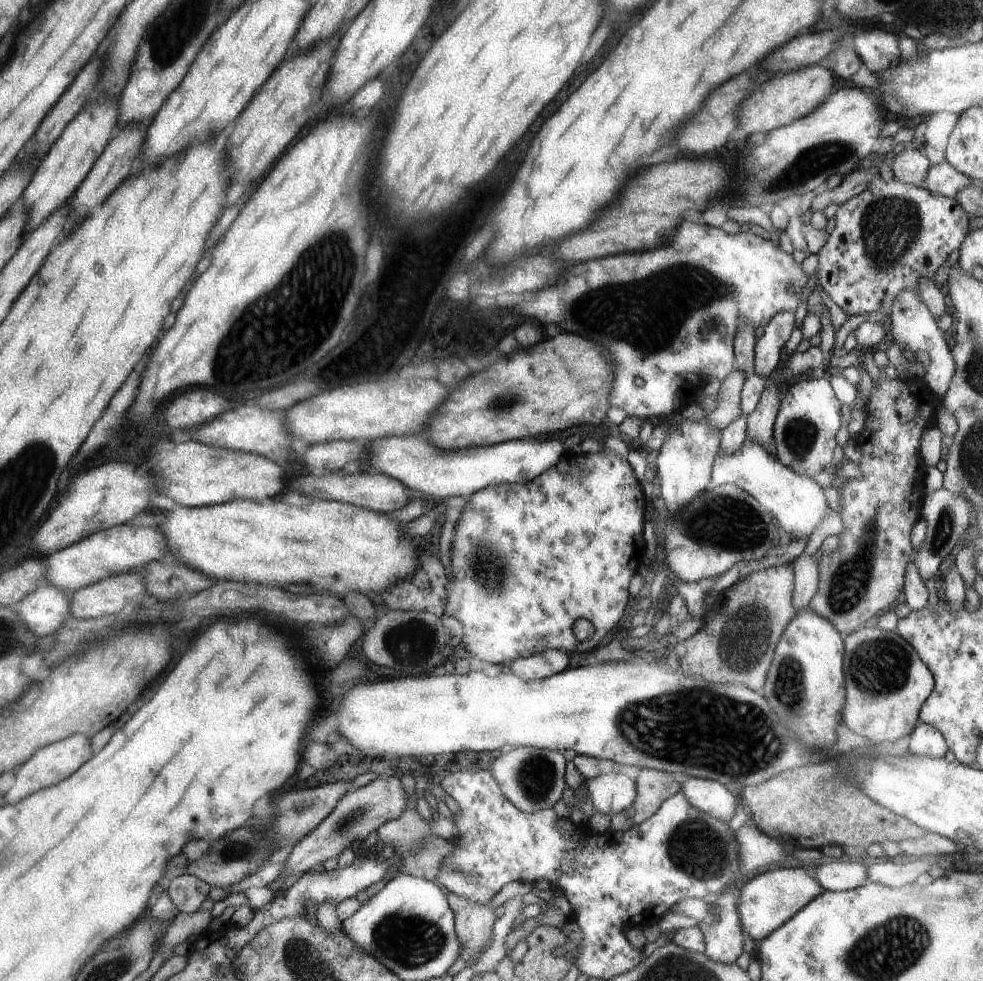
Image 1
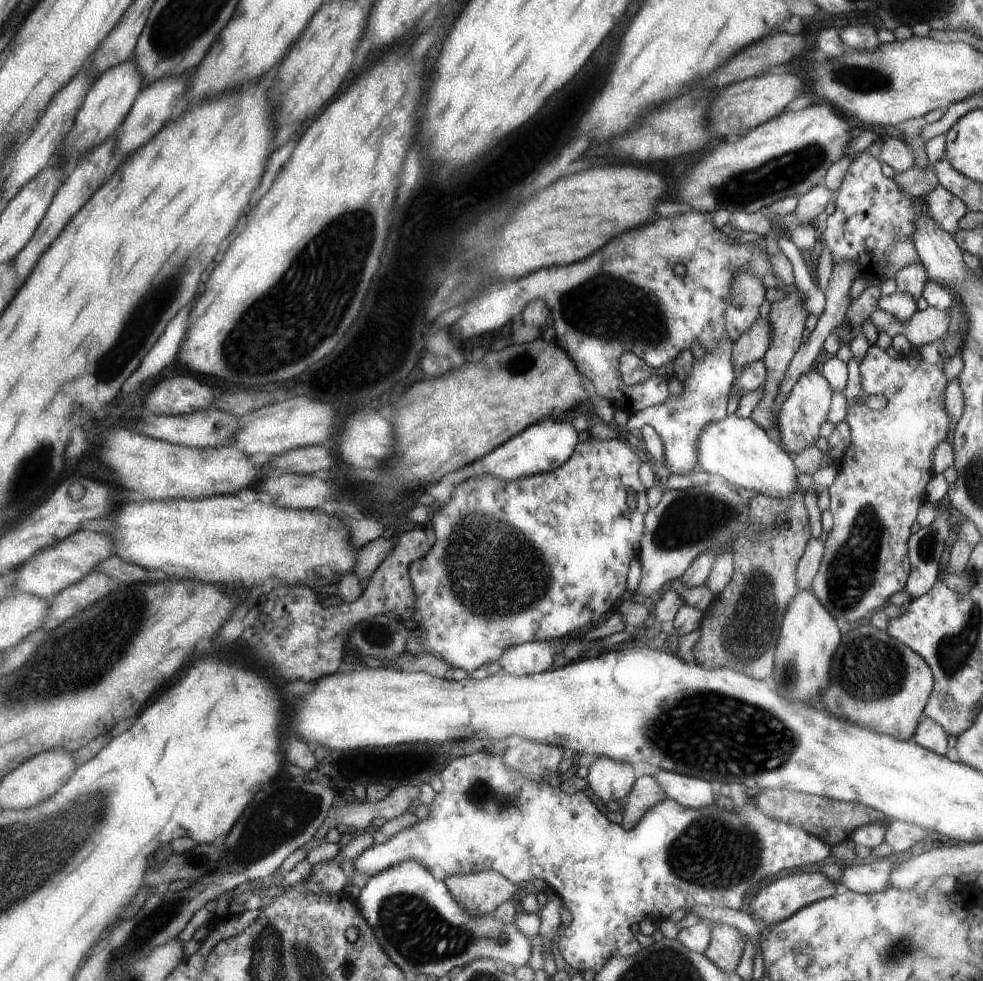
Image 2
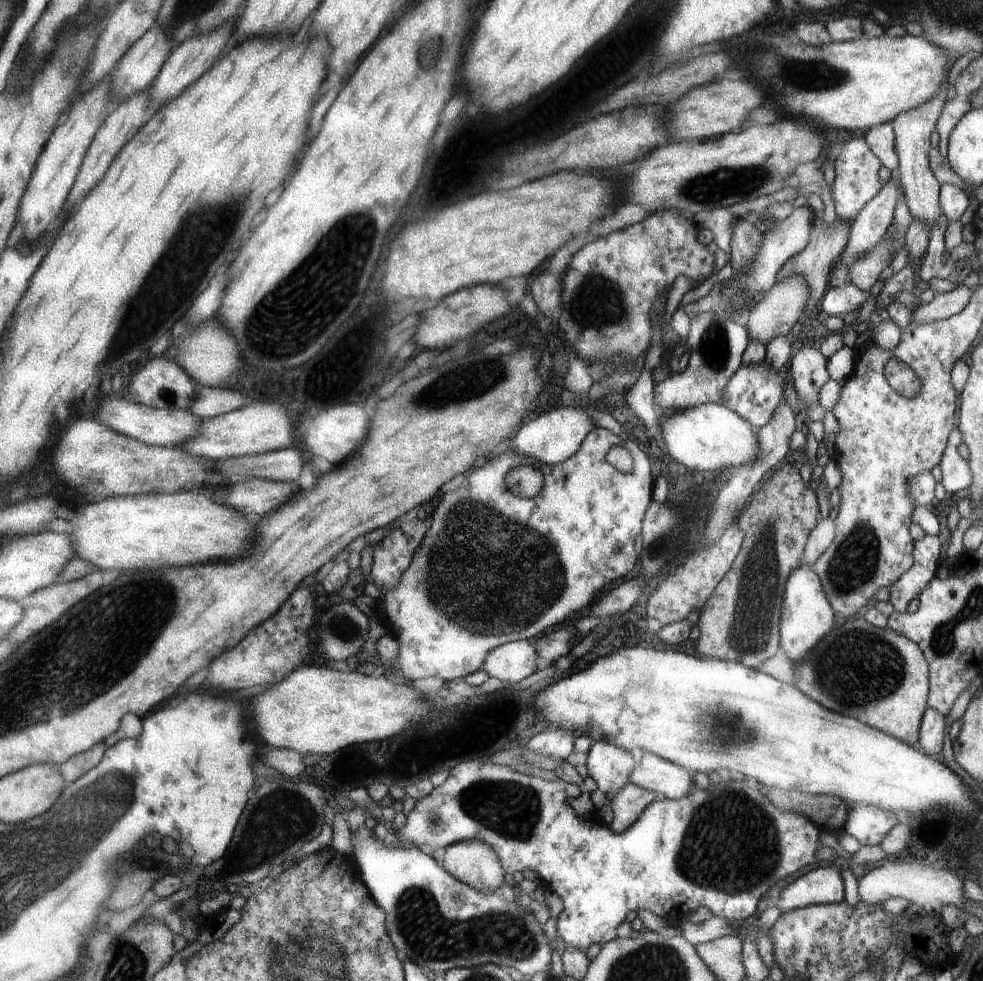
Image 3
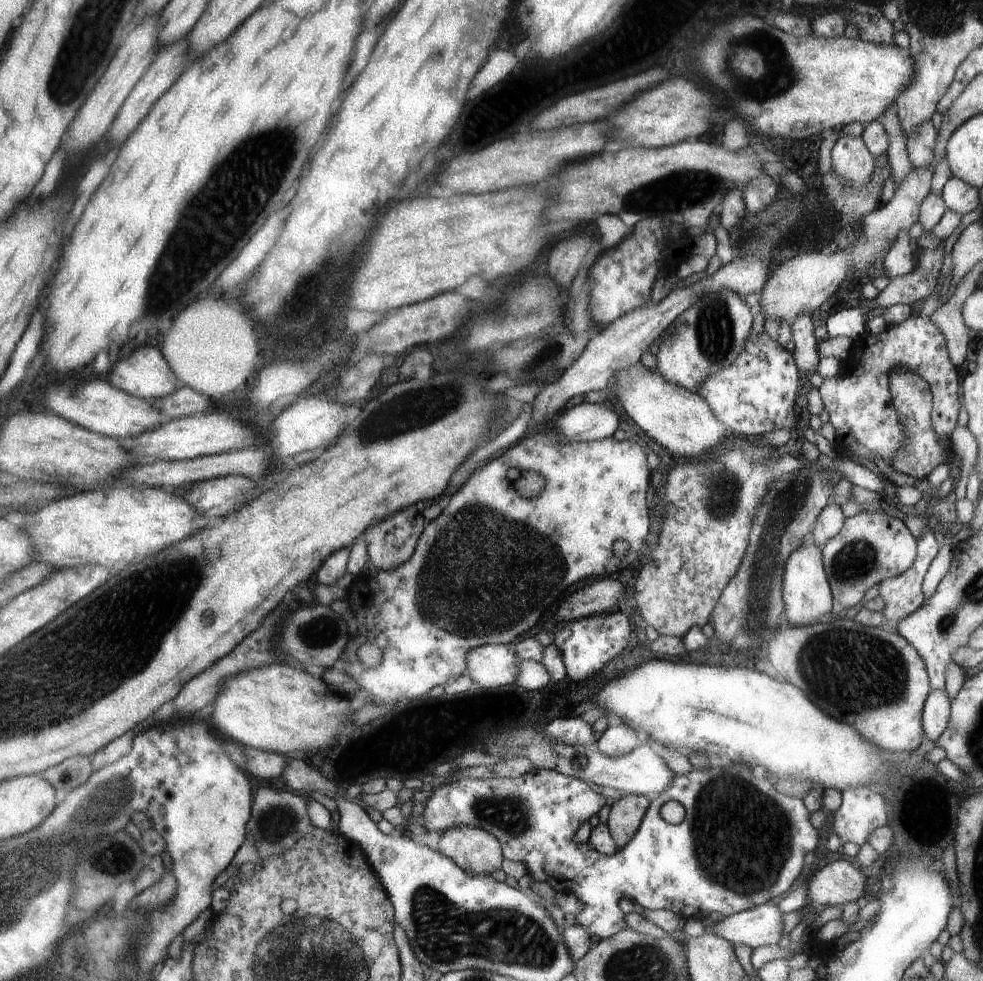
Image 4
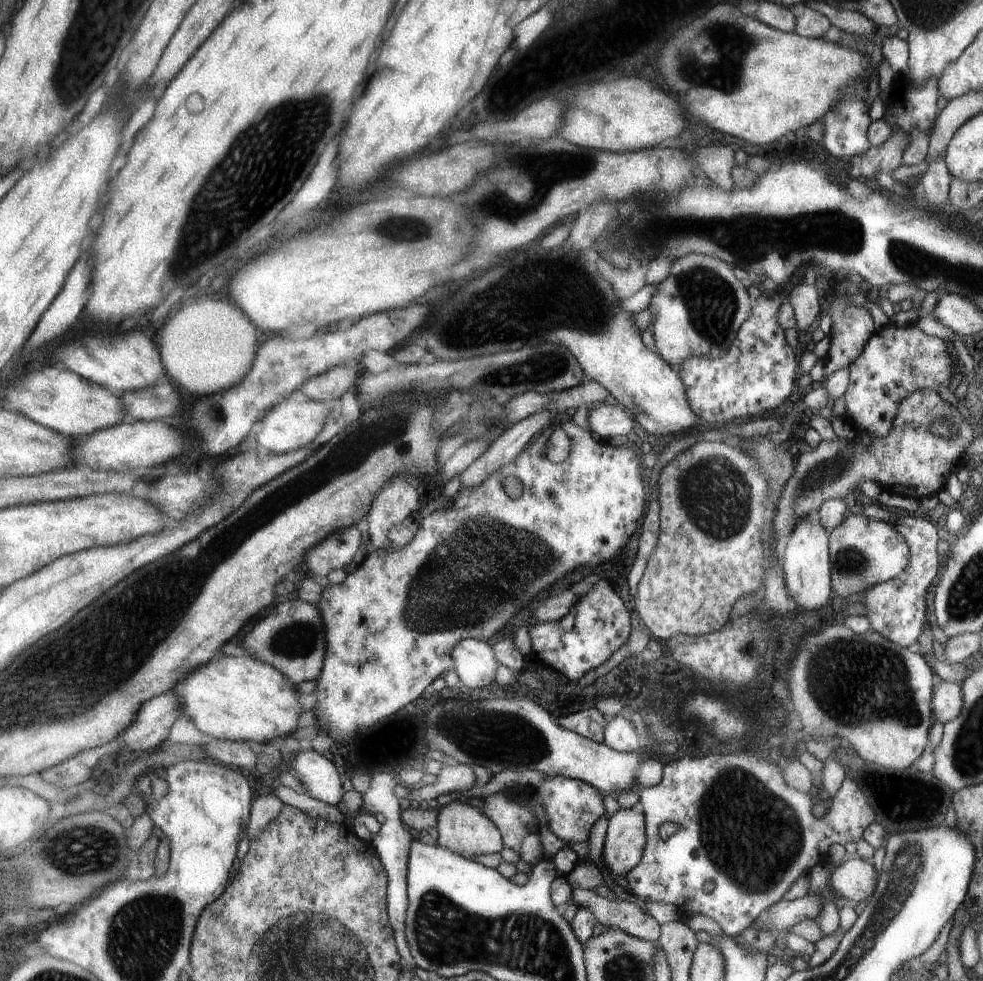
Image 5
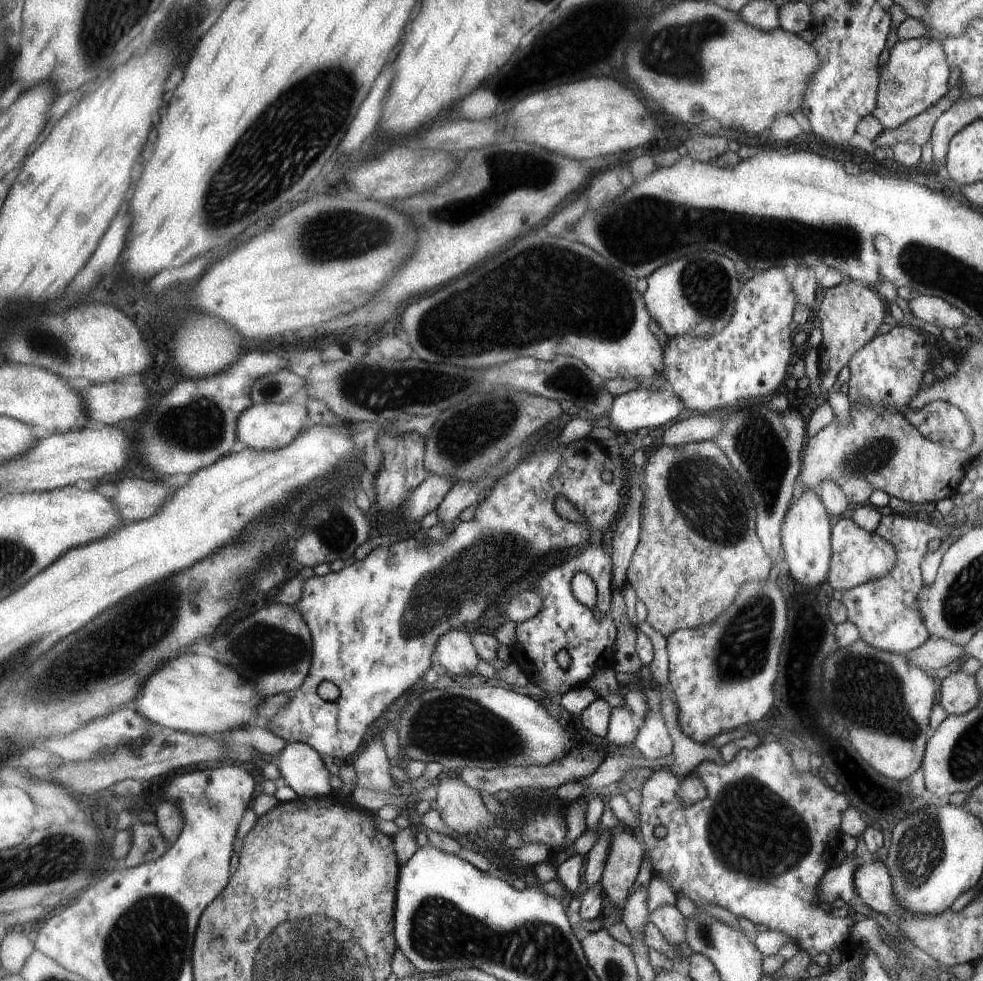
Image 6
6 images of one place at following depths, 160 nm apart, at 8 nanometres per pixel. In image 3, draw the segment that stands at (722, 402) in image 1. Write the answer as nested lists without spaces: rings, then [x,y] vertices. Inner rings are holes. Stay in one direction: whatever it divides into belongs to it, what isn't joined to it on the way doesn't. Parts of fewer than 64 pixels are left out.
[[[789,274],[787,278],[775,282],[767,292],[763,293],[763,298],[754,303],[751,311],[746,313],[745,326],[749,338],[755,338],[757,342],[767,345],[775,336],[786,336],[791,326],[799,320],[805,300],[807,300],[807,284],[801,276]]]

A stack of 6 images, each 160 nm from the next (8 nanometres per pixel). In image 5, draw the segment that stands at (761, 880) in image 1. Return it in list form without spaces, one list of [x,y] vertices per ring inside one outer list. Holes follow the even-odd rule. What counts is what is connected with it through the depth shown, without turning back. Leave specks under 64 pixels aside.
[[[843,859],[830,872],[827,888],[844,898],[847,903],[856,904],[867,900],[875,890],[877,874],[870,861],[861,859]]]

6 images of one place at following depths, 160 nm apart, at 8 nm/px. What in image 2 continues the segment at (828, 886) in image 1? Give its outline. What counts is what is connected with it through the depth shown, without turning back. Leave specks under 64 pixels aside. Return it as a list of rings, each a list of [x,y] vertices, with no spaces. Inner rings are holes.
[[[874,859],[869,864],[853,864],[853,866],[845,863],[841,868],[841,876],[839,876],[839,883],[841,883],[847,891],[852,891],[858,894],[871,894],[873,892],[881,892],[889,886],[889,874],[893,870],[894,864],[889,864],[887,860]]]

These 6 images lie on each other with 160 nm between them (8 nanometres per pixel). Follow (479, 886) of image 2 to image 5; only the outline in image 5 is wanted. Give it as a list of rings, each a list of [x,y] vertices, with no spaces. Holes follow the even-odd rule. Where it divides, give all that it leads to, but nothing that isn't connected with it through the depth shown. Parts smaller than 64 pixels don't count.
[[[463,798],[441,808],[436,830],[439,832],[437,844],[460,852],[460,855],[464,857],[497,854],[503,847],[499,827],[479,808],[470,806]]]

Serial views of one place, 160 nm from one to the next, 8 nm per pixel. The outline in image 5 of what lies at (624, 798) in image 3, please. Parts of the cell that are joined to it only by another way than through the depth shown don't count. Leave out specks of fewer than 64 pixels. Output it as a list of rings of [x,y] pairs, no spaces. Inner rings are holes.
[[[634,806],[619,808],[607,819],[603,862],[613,874],[625,878],[626,872],[640,862],[645,842],[643,811]]]

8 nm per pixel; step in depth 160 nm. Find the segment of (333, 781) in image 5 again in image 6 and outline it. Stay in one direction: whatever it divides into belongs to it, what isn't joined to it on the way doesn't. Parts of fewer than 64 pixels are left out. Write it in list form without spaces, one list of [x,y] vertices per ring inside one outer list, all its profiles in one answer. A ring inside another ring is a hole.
[[[295,741],[289,743],[279,757],[280,782],[291,787],[299,797],[335,796],[331,774],[316,748]]]

